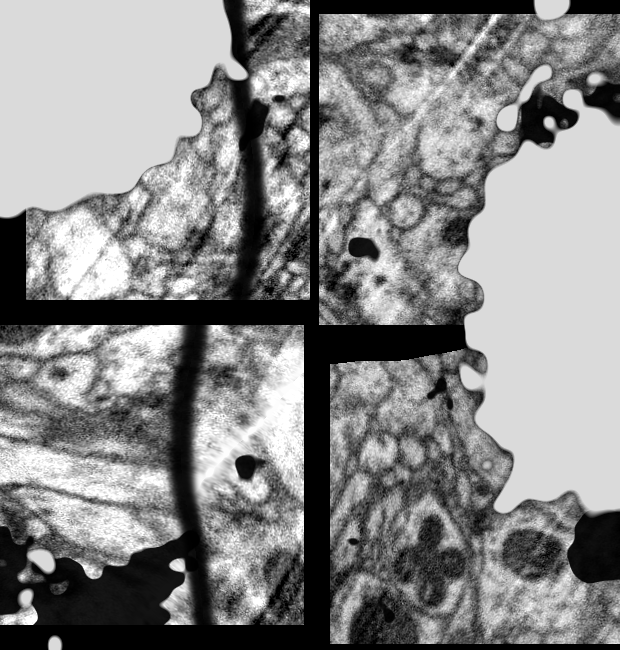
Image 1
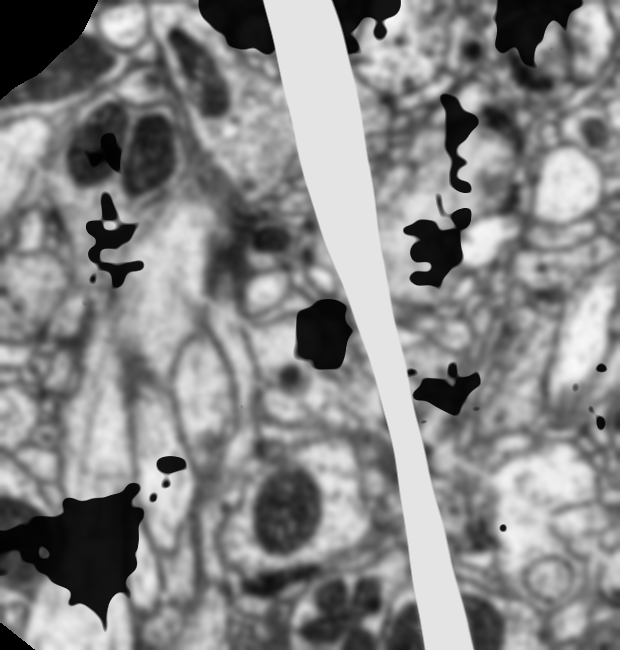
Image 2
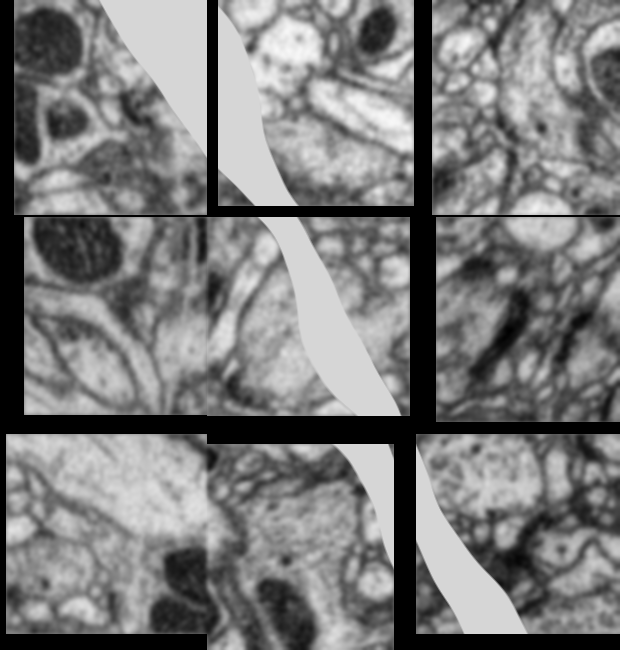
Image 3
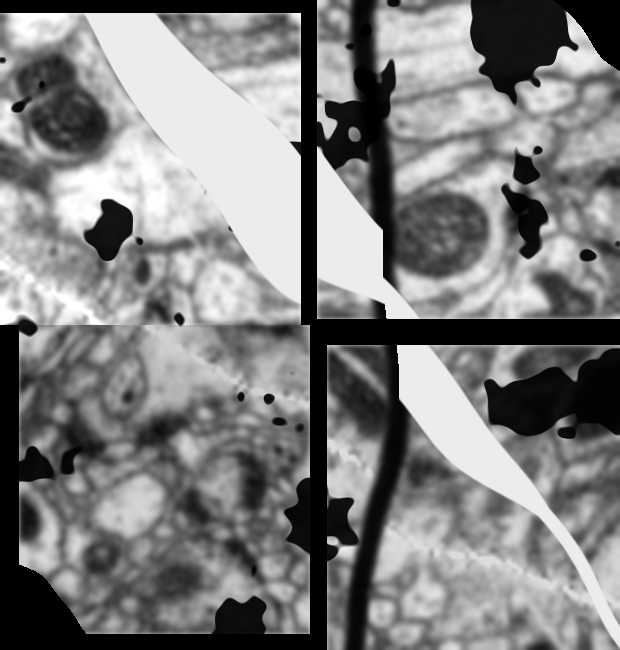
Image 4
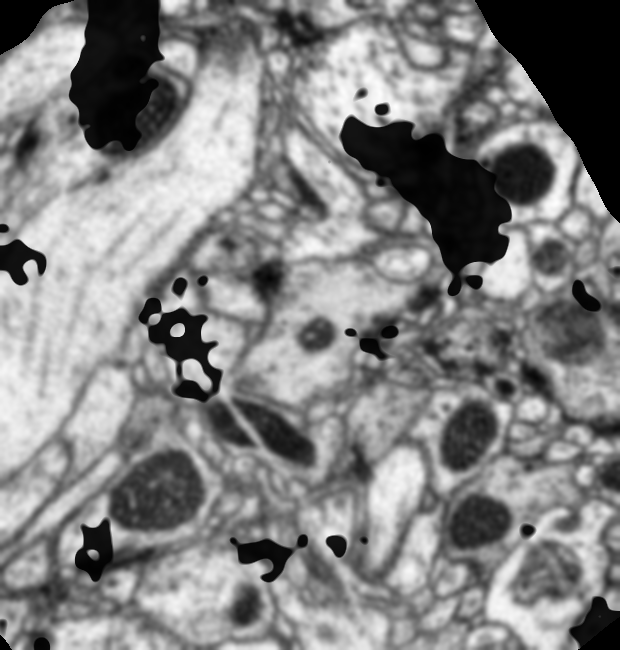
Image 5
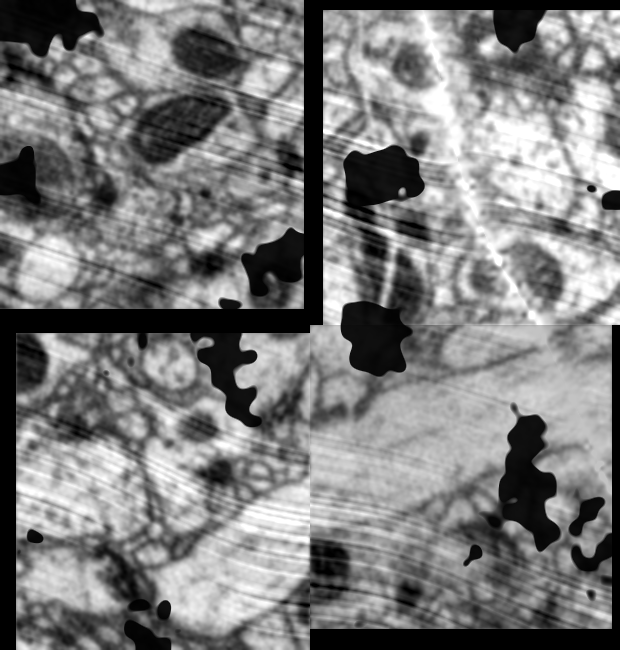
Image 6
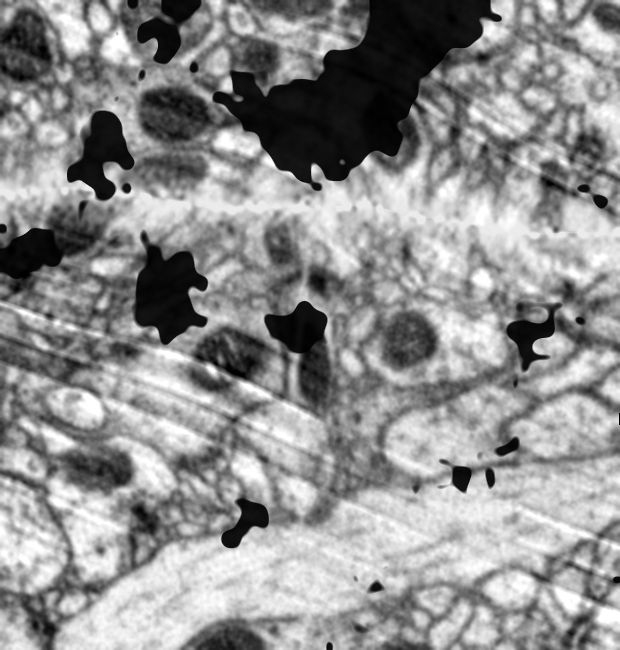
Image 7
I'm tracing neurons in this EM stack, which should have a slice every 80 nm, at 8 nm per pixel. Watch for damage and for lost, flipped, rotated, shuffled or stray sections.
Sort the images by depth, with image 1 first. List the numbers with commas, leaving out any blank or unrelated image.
1, 2, 3, 4, 5, 6, 7

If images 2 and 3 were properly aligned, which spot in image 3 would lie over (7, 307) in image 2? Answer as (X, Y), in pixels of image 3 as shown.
(27, 573)

